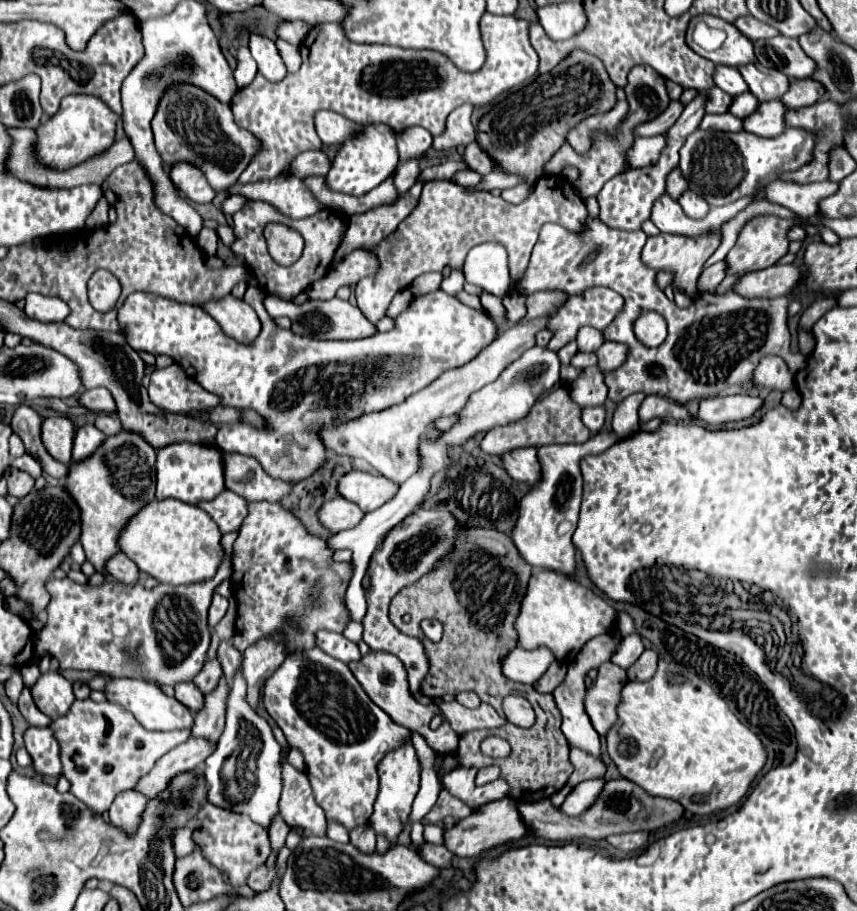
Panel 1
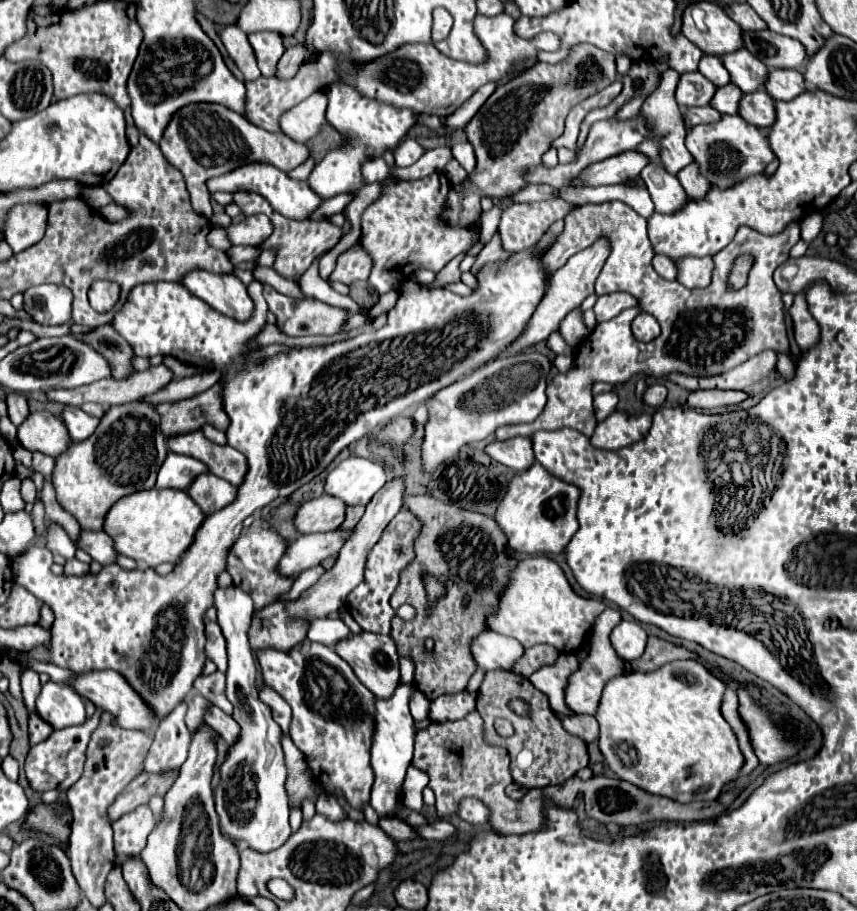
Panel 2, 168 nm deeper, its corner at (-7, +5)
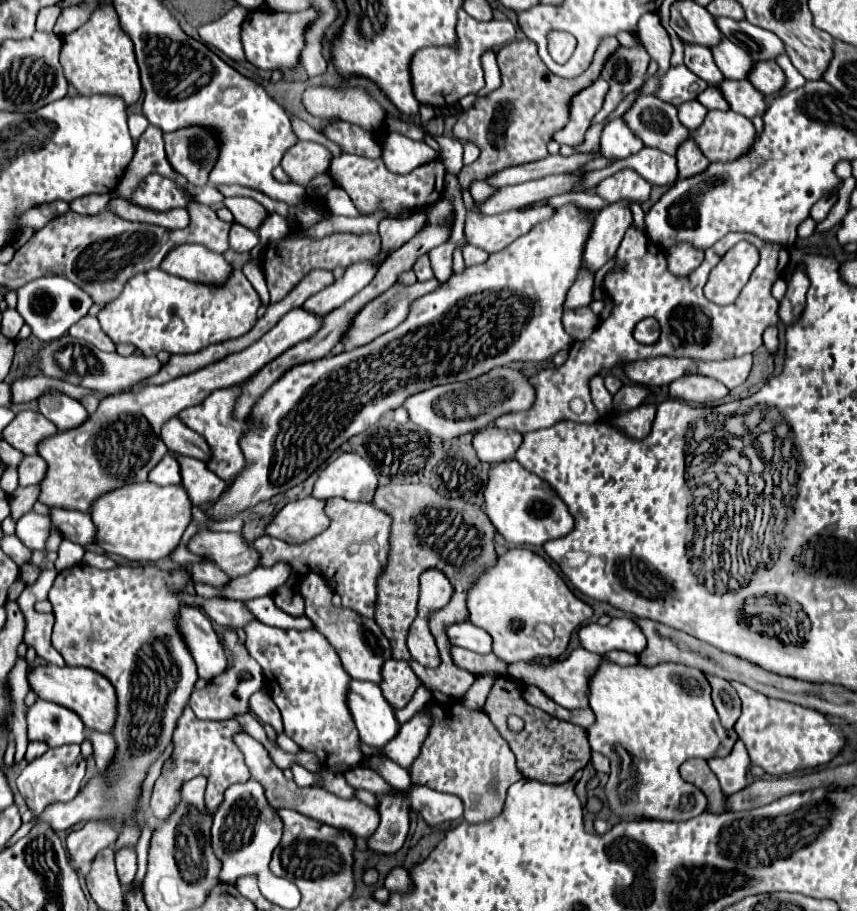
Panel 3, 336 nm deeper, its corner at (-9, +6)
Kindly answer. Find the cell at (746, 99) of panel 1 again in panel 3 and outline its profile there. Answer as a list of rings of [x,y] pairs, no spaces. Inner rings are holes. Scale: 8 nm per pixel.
[[[708,87],[706,91],[702,91],[698,95],[698,101],[704,103],[704,107],[708,107],[708,109],[720,109],[720,111],[728,111],[730,109],[730,105],[724,99],[722,91],[718,91],[716,87]]]

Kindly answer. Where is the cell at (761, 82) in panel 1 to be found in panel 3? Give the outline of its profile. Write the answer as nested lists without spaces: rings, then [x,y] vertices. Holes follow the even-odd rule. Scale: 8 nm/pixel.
[[[722,39],[720,45],[712,47],[712,53],[714,53],[716,65],[720,67],[726,79],[734,79],[734,81],[748,79],[748,73],[752,71],[754,61],[748,55],[748,51],[744,51],[740,45],[732,43],[730,39]]]

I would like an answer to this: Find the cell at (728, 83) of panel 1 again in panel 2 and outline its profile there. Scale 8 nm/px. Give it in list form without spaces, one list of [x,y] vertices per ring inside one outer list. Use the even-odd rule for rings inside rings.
[[[704,54],[698,64],[698,72],[702,72],[702,76],[706,76],[716,86],[730,84],[730,74],[726,72],[726,68],[722,66],[722,60],[718,56]]]

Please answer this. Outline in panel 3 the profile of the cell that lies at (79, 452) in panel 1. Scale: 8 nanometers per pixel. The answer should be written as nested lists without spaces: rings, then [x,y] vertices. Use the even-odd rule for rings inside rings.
[[[50,391],[38,399],[40,413],[50,419],[58,431],[70,431],[74,427],[80,427],[90,415],[84,409],[84,405],[64,393]]]

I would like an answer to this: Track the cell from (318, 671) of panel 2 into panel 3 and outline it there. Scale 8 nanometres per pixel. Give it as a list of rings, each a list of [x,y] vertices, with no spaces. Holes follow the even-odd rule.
[[[260,621],[248,623],[246,649],[260,663],[272,701],[278,705],[286,735],[304,751],[318,755],[320,765],[346,773],[364,761],[362,741],[356,731],[346,697],[352,677],[344,671],[340,657],[328,639],[312,631],[276,629]]]

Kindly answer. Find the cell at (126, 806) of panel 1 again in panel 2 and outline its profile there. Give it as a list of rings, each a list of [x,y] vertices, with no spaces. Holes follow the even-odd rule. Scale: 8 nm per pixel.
[[[146,804],[136,808],[128,816],[122,816],[120,820],[116,820],[112,826],[116,856],[120,860],[138,856],[146,846],[146,838],[152,832],[154,824],[156,824],[156,818]]]

